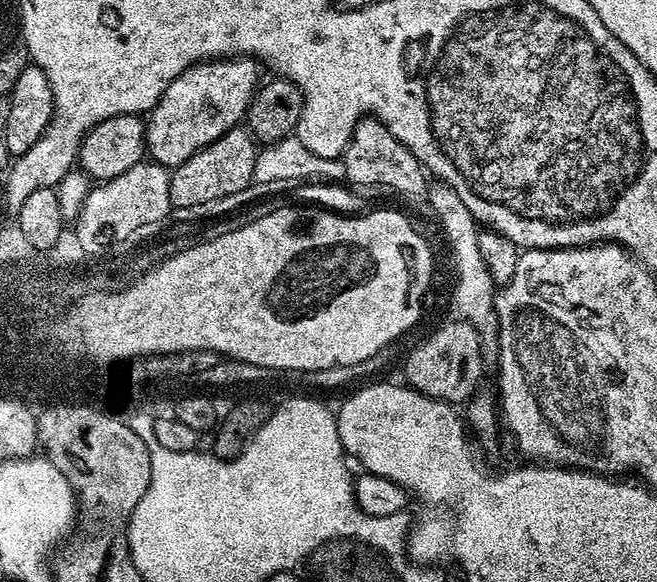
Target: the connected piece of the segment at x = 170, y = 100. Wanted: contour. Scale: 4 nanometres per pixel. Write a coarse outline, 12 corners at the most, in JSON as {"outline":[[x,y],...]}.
{"outline":[[252,58],[186,69],[147,113],[147,155],[171,170],[245,119]]}

